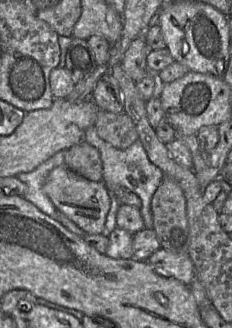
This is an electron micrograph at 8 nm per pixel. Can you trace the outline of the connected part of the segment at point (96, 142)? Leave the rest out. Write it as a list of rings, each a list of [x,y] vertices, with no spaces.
[[[90,126],[84,134],[83,140],[93,147],[97,148],[103,165],[103,182],[112,193],[111,207],[107,214],[103,235],[108,236],[116,227],[116,215],[121,203],[114,198],[118,187],[125,188],[135,193],[141,200],[141,214],[144,220],[145,228],[152,229],[151,199],[159,185],[162,183],[165,175],[160,168],[154,165],[148,158],[146,150],[138,139],[126,149],[117,149],[110,143],[102,140],[94,128]]]

